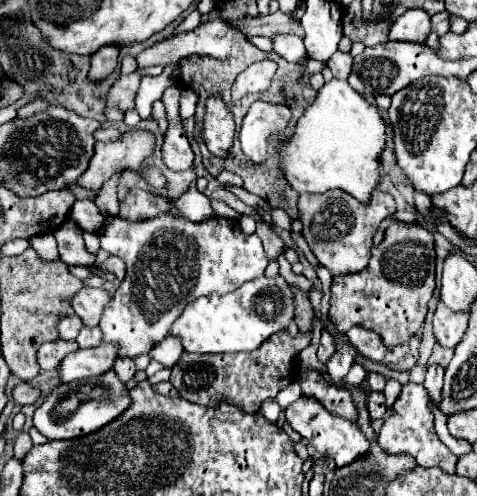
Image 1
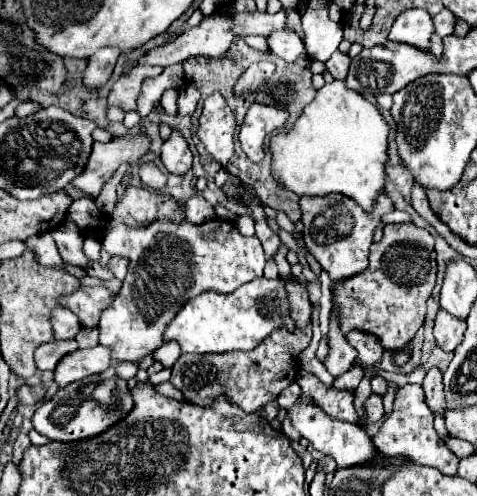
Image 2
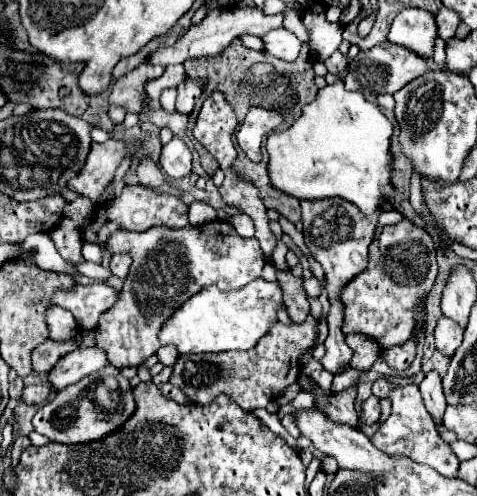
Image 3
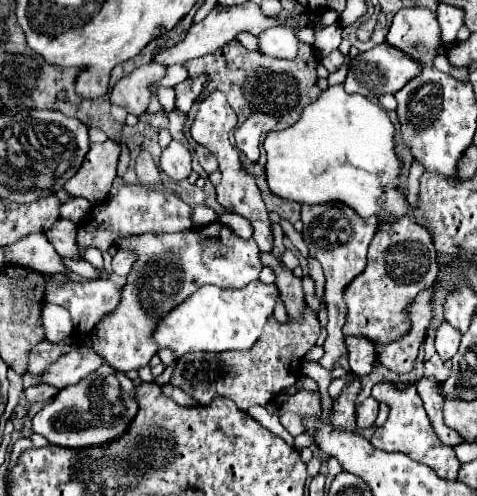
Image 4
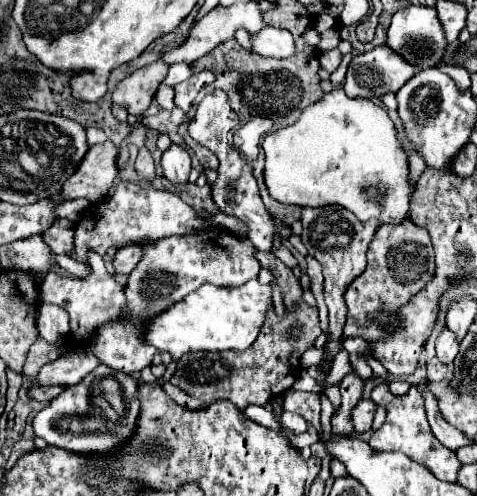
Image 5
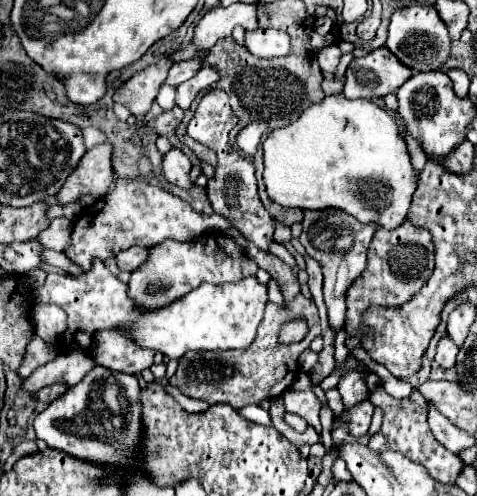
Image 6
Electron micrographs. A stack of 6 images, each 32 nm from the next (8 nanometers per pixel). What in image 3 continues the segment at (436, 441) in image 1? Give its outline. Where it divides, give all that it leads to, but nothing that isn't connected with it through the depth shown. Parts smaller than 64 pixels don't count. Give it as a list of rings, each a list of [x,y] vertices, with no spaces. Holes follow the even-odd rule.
[[[378,378],[372,384],[372,394],[378,398],[390,398],[392,400],[392,414],[388,416],[388,420],[378,428],[378,432],[372,436],[372,444],[382,450],[384,454],[402,454],[412,458],[414,462],[432,466],[434,470],[438,470],[442,476],[448,478],[456,478],[458,474],[458,464],[460,460],[456,458],[456,454],[450,450],[450,446],[438,436],[434,420],[430,416],[430,412],[424,408],[424,400],[422,400],[419,387],[416,384],[408,384],[404,387],[390,384],[384,378]]]

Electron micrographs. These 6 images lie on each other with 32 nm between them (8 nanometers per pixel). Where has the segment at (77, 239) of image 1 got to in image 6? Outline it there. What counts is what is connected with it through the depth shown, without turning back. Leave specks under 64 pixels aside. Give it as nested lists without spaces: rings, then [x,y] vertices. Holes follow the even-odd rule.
[[[54,218],[52,224],[44,232],[40,232],[38,240],[44,244],[44,248],[66,252],[72,242],[72,222],[68,218]]]

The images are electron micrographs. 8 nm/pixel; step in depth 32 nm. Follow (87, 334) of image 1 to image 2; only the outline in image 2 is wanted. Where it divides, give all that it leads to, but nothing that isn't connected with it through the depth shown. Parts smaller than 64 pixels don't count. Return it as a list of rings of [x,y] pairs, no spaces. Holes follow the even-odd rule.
[[[82,328],[76,336],[76,342],[80,348],[90,348],[90,346],[96,346],[98,344],[98,328]]]

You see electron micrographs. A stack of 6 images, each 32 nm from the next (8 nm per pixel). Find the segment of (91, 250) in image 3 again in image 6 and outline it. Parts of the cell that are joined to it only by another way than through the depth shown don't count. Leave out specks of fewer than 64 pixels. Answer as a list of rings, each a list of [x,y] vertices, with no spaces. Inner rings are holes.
[[[94,260],[90,272],[84,276],[74,278],[74,276],[48,274],[46,282],[40,288],[36,288],[36,302],[52,302],[68,314],[68,330],[60,340],[60,350],[86,348],[86,334],[94,336],[106,328],[120,328],[130,338],[134,338],[140,346],[158,350],[166,354],[168,358],[178,360],[190,350],[244,350],[248,348],[254,342],[258,324],[264,316],[264,308],[268,302],[268,286],[260,284],[256,278],[242,280],[240,284],[222,284],[222,286],[202,284],[200,288],[188,292],[188,296],[172,302],[168,308],[144,312],[144,310],[134,308],[132,300],[126,294],[126,284],[122,284],[114,274],[110,274],[106,266],[102,264],[102,260]]]

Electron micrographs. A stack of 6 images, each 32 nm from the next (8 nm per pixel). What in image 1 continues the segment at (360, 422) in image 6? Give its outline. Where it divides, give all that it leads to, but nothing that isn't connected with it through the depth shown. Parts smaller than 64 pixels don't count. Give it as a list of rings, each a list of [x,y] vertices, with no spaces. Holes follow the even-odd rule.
[[[370,392],[370,396],[368,396],[368,412],[370,412],[372,420],[378,420],[378,418],[384,416],[384,412],[386,412],[386,398],[384,398],[382,392]]]

